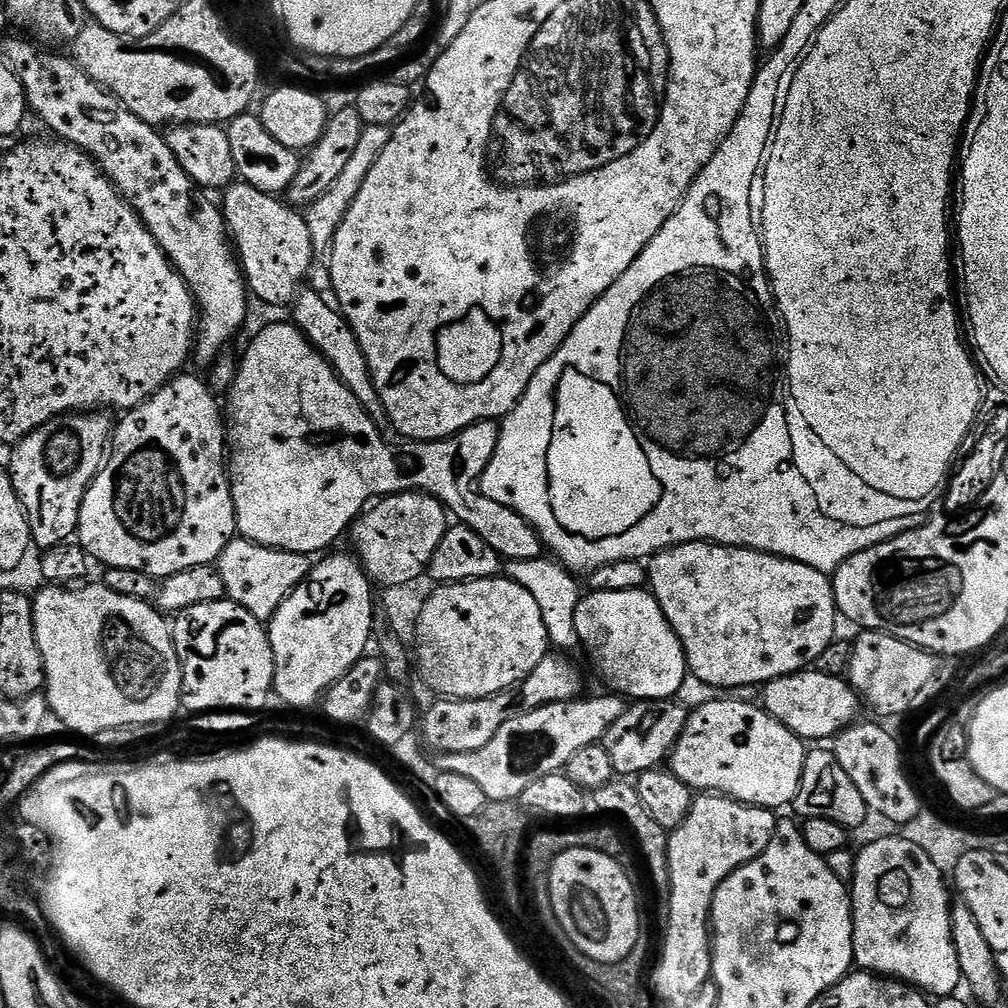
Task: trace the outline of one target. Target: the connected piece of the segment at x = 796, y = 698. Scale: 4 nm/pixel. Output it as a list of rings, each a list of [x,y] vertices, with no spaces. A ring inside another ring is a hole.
[[[815,670],[795,672],[763,685],[764,711],[770,713],[782,726],[805,742],[828,742],[857,723],[856,716],[862,709],[862,701],[847,679]],[[828,740],[828,741],[824,741]]]

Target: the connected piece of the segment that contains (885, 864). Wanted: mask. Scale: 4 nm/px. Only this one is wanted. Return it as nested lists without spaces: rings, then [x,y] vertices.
[[[884,836],[881,840],[876,840],[873,844],[868,844],[864,849],[859,850],[858,855],[855,857],[856,868],[853,871],[853,878],[850,883],[850,895],[852,898],[852,925],[854,926],[854,938],[852,939],[852,958],[857,969],[870,972],[873,974],[879,974],[885,978],[891,978],[893,980],[899,980],[917,990],[923,990],[929,997],[932,998],[941,998],[948,997],[953,995],[957,990],[956,987],[961,987],[962,979],[960,968],[958,964],[958,954],[955,952],[954,942],[952,941],[951,936],[951,907],[950,907],[950,899],[948,900],[948,888],[944,885],[946,882],[946,876],[939,872],[938,867],[934,866],[934,863],[931,862],[930,858],[927,857],[926,850],[920,847],[919,843],[915,839],[912,840],[903,840],[900,836]]]

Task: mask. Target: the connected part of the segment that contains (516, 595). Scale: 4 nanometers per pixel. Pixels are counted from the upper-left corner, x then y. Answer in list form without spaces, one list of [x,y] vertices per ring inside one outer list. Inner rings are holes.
[[[503,575],[492,577],[490,580],[463,580],[461,584],[440,584],[429,596],[424,608],[421,610],[421,618],[417,622],[414,637],[416,654],[414,650],[414,664],[420,667],[419,679],[433,688],[440,698],[450,700],[477,700],[487,696],[496,696],[500,692],[515,689],[521,681],[524,681],[542,662],[542,658],[549,655],[550,643],[547,636],[546,623],[542,620],[542,611],[538,608],[530,591],[523,589],[516,581],[505,578]]]

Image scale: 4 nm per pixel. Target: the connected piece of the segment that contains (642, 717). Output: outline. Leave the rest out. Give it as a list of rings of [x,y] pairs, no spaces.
[[[641,700],[631,703],[621,718],[607,730],[601,744],[614,765],[616,775],[632,778],[661,765],[670,755],[689,718],[687,707],[674,700]]]

